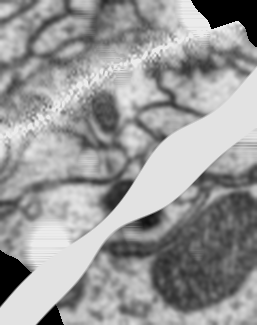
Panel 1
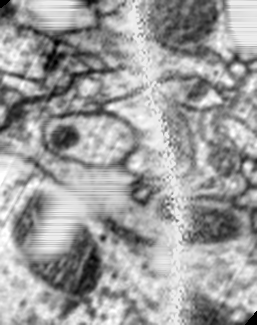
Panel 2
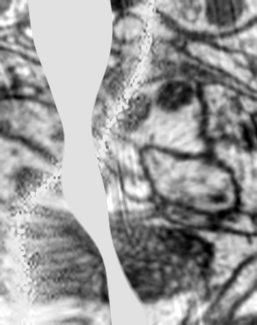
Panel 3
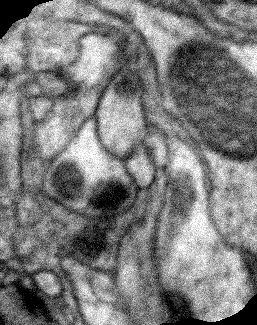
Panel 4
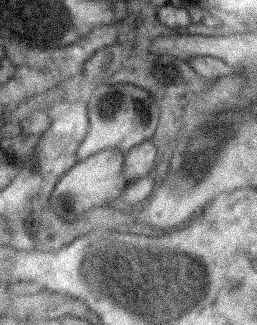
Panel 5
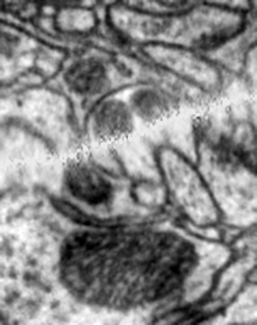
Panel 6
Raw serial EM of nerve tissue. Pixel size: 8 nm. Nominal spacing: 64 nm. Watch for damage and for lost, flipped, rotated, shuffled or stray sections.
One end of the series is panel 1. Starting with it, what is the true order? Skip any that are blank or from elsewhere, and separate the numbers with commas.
1, 6, 3, 4, 5, 2

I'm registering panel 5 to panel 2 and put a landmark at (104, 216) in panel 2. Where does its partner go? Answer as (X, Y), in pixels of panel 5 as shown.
(164, 232)

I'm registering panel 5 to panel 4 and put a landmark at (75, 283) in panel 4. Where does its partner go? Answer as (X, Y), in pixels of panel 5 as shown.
(190, 42)

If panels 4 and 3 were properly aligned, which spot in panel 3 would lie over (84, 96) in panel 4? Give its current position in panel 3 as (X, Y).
(237, 150)

